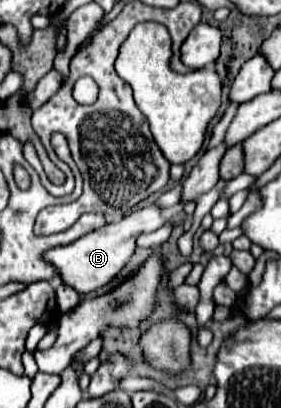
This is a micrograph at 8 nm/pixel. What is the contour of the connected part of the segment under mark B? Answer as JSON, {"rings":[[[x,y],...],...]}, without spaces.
{"rings":[[[152,204],[148,208],[124,216],[116,224],[106,224],[106,228],[100,228],[98,232],[90,232],[90,236],[82,236],[82,240],[76,240],[74,244],[46,252],[46,260],[50,260],[58,268],[58,274],[66,286],[72,286],[78,294],[88,294],[110,282],[122,270],[126,260],[132,256],[136,248],[136,238],[140,234],[154,232],[164,224],[166,218],[162,216],[162,208]]]}

